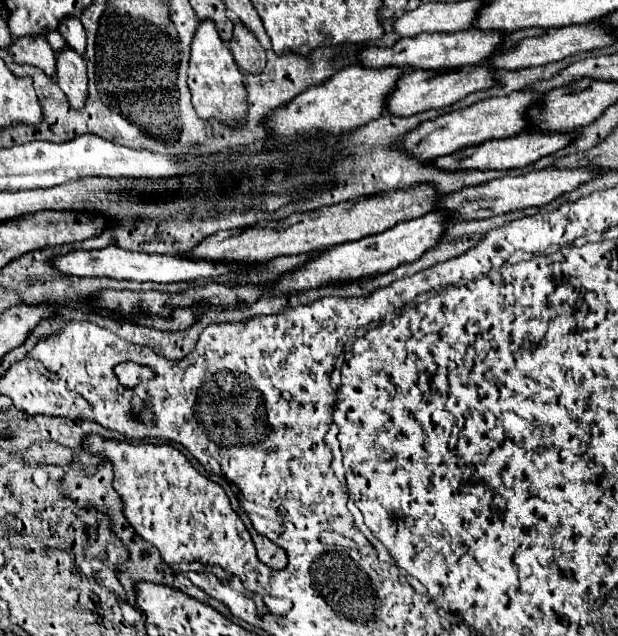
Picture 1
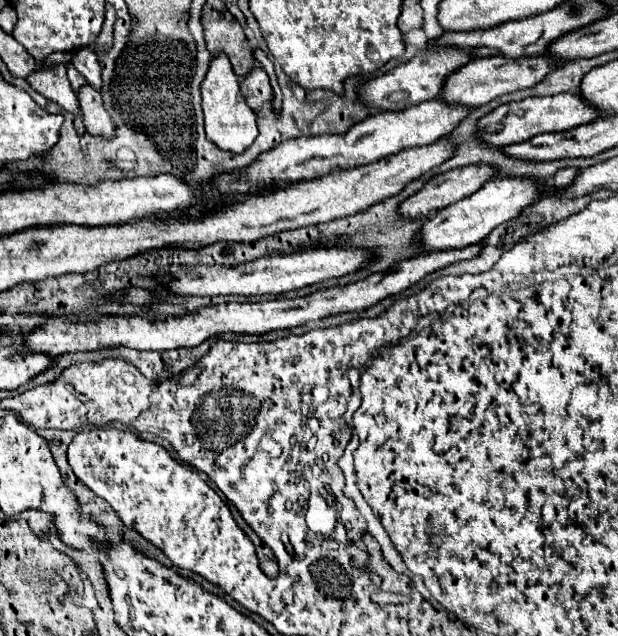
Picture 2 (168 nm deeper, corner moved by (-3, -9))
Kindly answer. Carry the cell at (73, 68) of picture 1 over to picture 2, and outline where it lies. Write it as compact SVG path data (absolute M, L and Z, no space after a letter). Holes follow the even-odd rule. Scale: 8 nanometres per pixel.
M84 84L76 92L76 98L80 102L80 112L82 112L82 120L84 120L86 130L94 136L98 134L104 138L112 138L114 136L114 124L102 106L100 92L96 88L92 88L90 84Z

